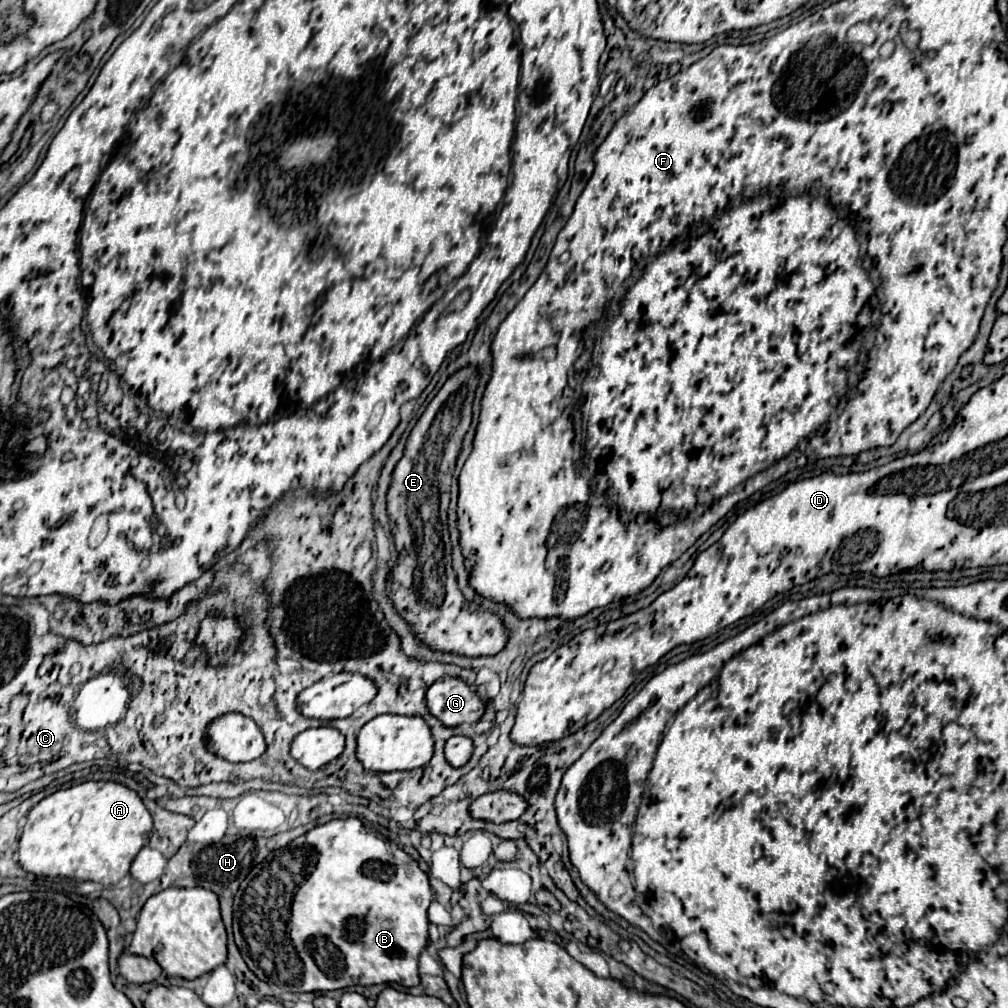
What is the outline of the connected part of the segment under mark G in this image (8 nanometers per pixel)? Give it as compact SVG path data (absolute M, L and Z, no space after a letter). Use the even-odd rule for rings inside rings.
M460 678L434 682L426 692L426 704L432 716L450 728L474 724L484 714L484 704L478 694Z

